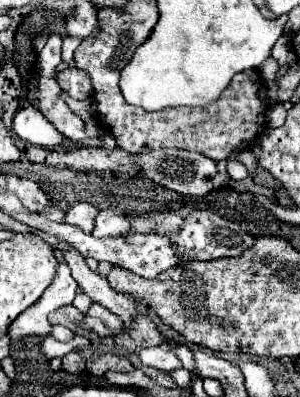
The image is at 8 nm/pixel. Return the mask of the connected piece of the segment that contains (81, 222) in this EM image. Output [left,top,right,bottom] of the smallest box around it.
[63,203,99,231]

